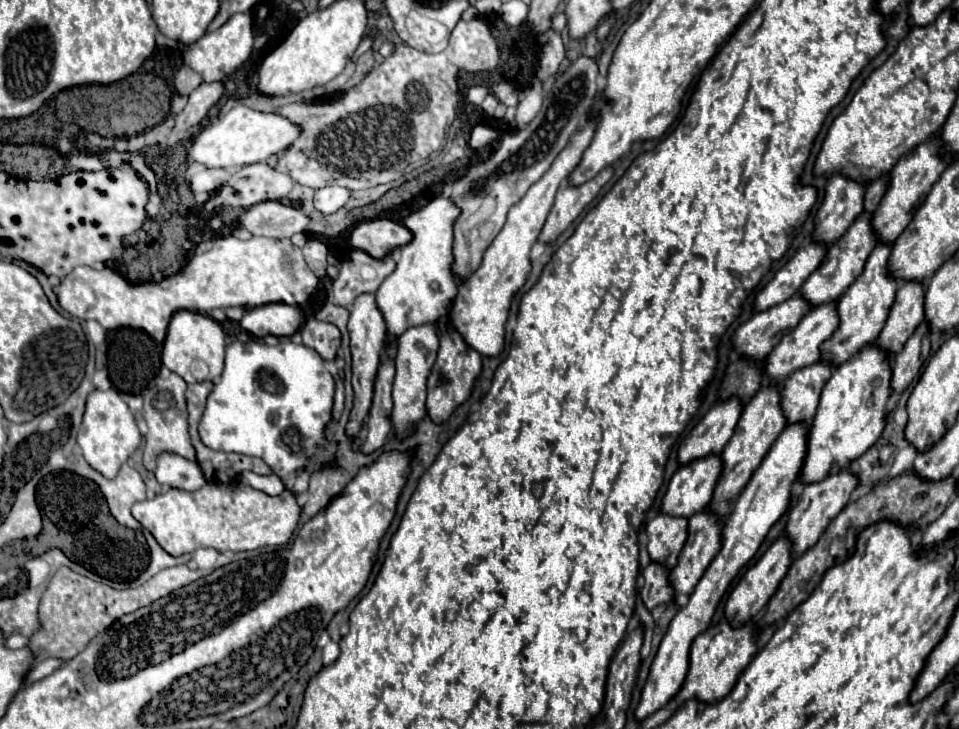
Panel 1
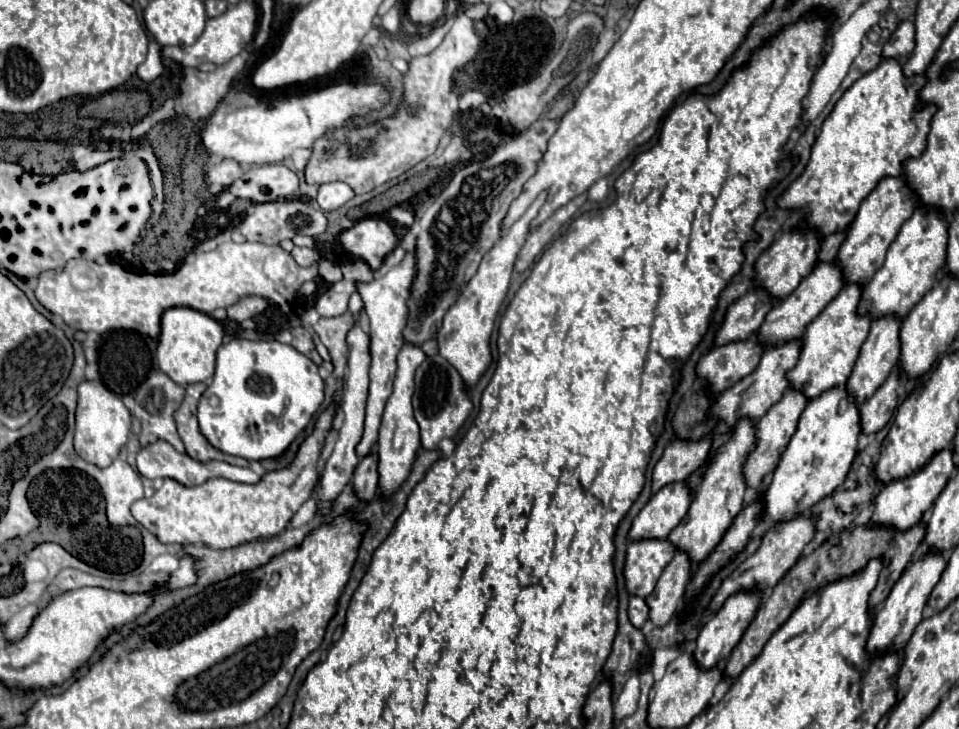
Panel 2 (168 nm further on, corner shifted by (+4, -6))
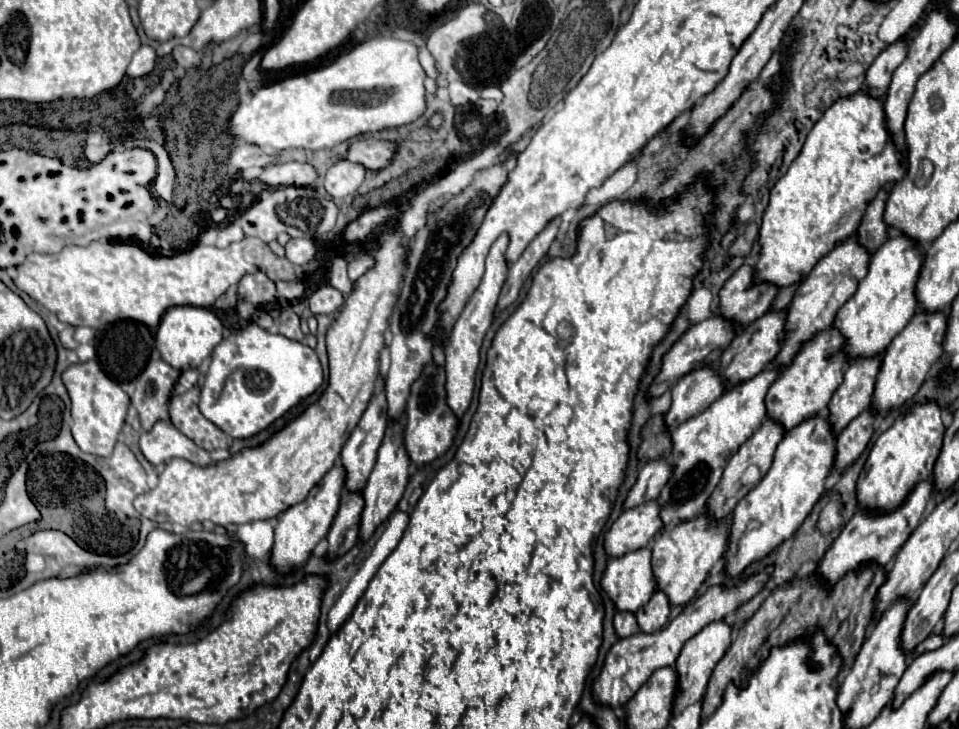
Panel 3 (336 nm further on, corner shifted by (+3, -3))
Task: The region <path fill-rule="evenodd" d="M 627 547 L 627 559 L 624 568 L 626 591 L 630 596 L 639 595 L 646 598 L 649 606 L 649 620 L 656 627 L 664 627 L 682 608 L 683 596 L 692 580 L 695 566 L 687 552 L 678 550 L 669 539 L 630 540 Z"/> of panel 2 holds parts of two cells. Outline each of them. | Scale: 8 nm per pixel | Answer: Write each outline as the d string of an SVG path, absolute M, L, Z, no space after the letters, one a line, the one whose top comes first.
M669 539L630 540L624 568L626 591L647 598L678 550Z
M677 550L675 555L663 570L661 578L653 592L646 598L649 606L649 620L656 627L664 627L671 618L682 608L683 596L692 580L695 566L687 552Z

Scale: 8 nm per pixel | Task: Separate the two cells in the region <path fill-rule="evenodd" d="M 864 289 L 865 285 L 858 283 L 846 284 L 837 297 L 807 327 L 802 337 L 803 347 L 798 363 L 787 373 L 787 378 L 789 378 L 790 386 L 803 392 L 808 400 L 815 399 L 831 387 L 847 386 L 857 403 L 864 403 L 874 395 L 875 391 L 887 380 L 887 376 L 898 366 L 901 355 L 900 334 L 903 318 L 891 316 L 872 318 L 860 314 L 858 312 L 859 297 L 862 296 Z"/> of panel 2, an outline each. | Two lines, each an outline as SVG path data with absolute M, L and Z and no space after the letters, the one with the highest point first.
M849 283L814 319L802 337L803 347L798 363L787 373L790 386L803 392L808 400L815 399L831 387L846 386L863 343L869 336L872 317L858 312L859 297L865 285Z
M880 317L872 318L869 336L861 346L859 357L853 367L853 372L846 383L847 389L855 396L857 403L864 403L883 385L895 367L898 366L901 355L901 324L903 318Z

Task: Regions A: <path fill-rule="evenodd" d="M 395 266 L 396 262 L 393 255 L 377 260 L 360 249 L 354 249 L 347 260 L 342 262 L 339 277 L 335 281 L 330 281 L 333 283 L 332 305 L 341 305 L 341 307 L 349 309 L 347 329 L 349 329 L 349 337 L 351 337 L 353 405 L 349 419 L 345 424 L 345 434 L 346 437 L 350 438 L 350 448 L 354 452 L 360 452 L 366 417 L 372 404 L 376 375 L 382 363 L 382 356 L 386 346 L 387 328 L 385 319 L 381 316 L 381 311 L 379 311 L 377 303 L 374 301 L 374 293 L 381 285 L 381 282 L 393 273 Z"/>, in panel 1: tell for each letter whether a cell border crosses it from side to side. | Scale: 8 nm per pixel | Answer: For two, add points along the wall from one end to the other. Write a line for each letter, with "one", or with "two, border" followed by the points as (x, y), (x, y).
A: two, border (373, 294), (371, 292), (362, 292), (349, 309)

